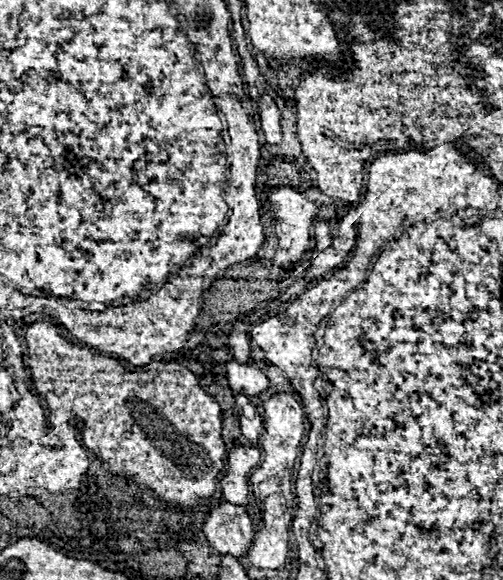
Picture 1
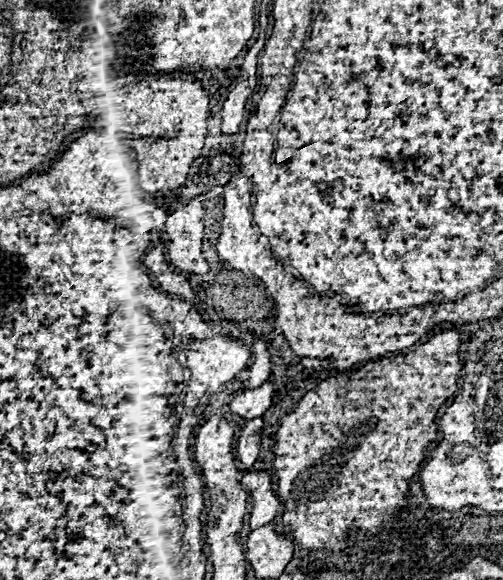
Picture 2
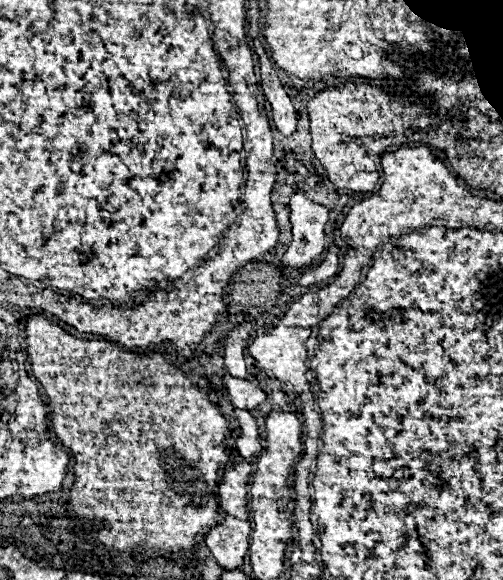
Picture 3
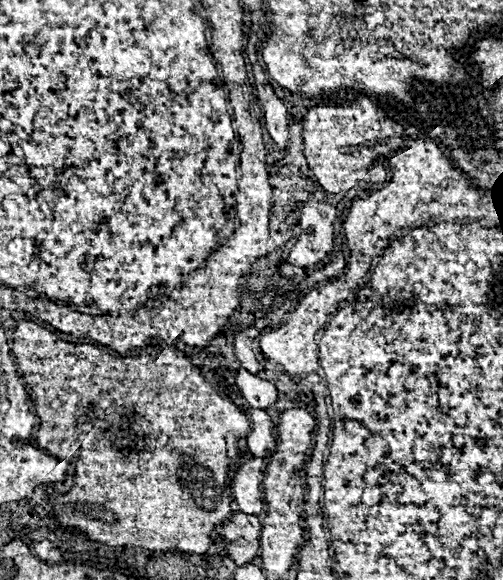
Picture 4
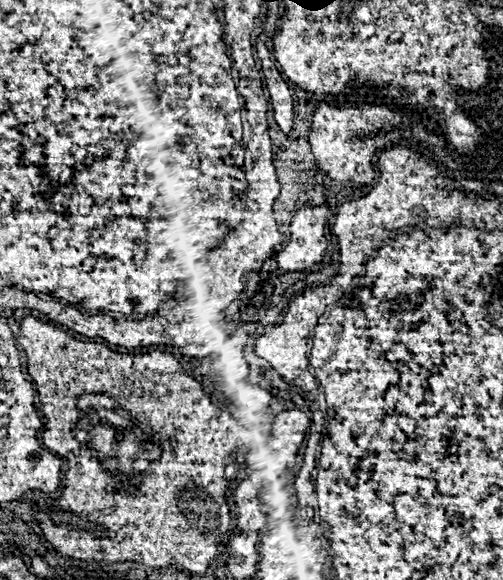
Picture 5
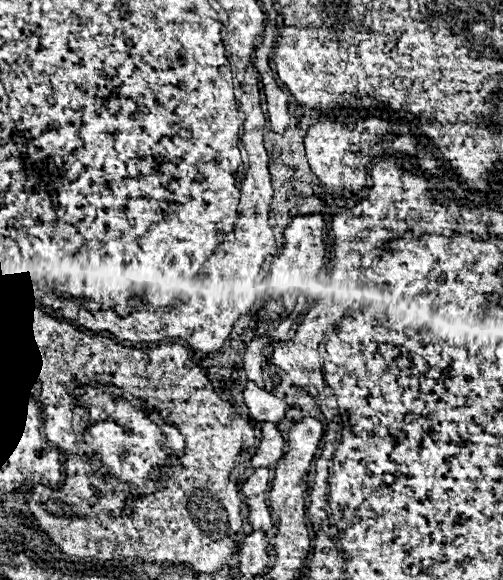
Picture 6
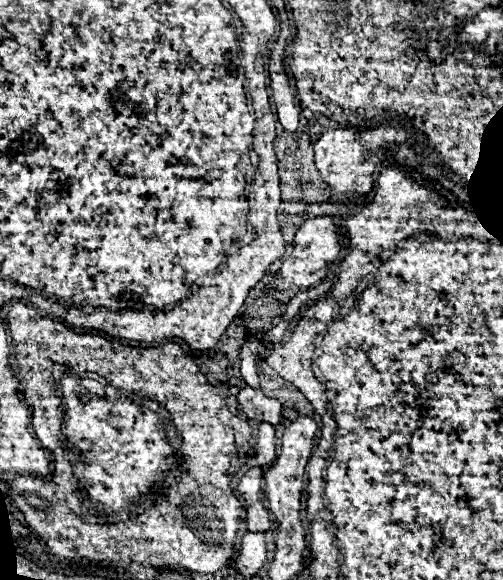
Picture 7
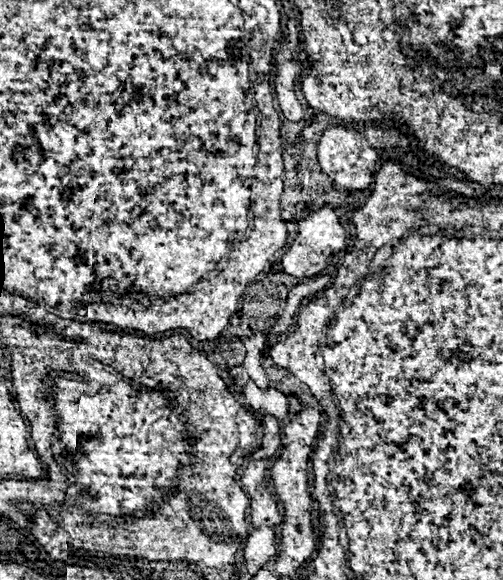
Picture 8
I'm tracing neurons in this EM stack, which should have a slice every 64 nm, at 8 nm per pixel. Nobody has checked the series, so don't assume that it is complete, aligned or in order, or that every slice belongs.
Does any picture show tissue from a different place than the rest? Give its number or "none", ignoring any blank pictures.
none

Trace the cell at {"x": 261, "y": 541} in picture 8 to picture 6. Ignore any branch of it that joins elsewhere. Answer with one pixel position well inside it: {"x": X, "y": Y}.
{"x": 253, "y": 549}

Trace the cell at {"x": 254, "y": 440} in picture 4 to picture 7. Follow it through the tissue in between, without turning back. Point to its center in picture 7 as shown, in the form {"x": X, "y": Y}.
{"x": 265, "y": 455}

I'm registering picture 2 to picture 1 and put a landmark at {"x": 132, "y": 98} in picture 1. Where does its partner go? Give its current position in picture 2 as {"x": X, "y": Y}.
{"x": 371, "y": 90}

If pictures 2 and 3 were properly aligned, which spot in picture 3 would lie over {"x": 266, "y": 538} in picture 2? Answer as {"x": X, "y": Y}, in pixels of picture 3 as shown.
{"x": 226, "y": 525}

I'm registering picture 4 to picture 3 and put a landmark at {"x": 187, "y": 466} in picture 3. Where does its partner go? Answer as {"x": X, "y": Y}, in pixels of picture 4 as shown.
{"x": 195, "y": 459}

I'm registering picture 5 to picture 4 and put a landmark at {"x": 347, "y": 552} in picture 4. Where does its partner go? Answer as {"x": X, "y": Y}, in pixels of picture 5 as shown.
{"x": 336, "y": 552}

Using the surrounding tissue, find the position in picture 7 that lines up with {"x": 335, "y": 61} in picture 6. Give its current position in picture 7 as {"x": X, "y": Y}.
{"x": 343, "y": 62}

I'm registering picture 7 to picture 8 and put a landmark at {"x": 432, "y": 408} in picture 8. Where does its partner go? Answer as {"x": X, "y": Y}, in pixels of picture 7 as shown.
{"x": 431, "y": 417}

